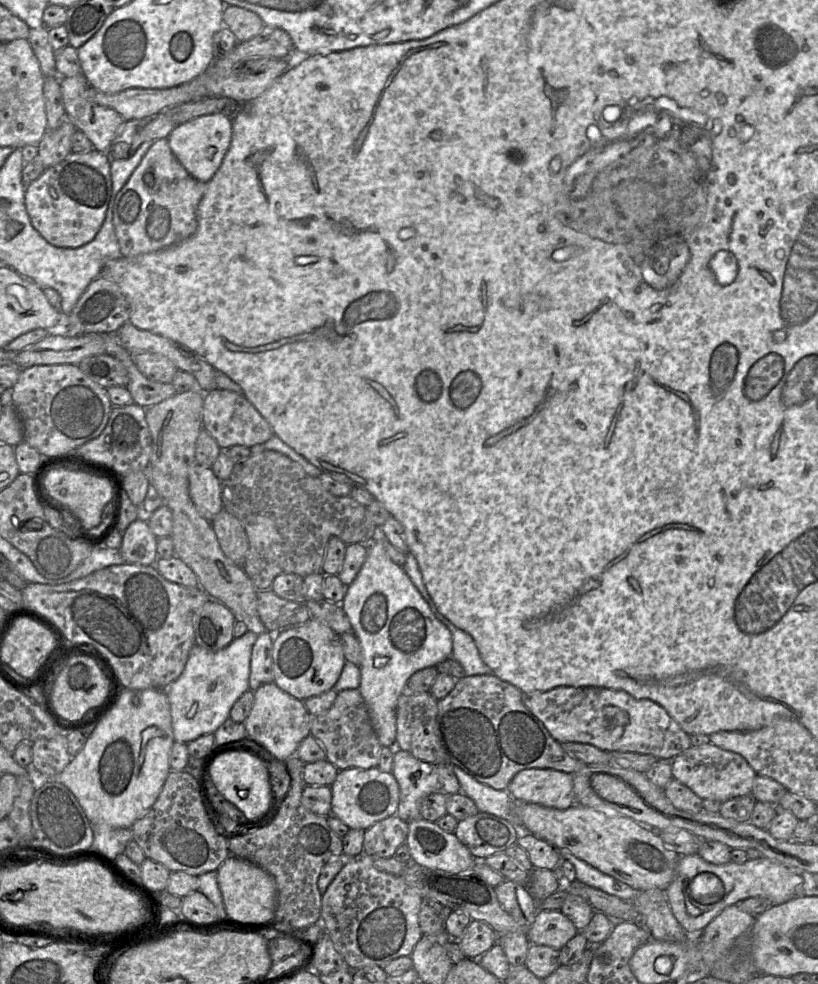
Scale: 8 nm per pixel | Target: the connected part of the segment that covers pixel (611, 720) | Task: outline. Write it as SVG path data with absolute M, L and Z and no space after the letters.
M558 686L544 692L523 693L522 700L559 743L579 742L607 752L651 754L669 762L691 747L690 735L662 706L650 699L636 699L623 690Z

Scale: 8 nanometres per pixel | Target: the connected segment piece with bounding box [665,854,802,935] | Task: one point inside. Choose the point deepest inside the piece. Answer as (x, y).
(700, 890)

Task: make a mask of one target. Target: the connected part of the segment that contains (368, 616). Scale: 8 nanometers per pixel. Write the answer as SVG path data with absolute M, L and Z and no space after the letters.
M377 538L367 543L368 554L354 581L346 587L341 607L352 626L362 650L359 665L361 681L359 691L368 708L372 726L383 747L390 747L396 741L397 702L408 679L415 672L436 666L452 658L452 634L448 627L432 613L428 603L413 584L403 568L387 555L382 540Z

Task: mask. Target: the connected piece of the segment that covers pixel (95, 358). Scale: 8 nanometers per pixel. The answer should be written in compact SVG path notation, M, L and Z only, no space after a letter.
M106 353L86 357L77 365L91 380L106 389L126 387L129 382L128 371L122 362Z

